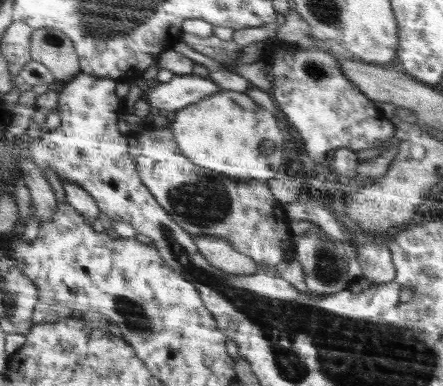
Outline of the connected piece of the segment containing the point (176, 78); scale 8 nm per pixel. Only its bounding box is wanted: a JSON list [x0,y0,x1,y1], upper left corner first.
[143,74,223,113]

